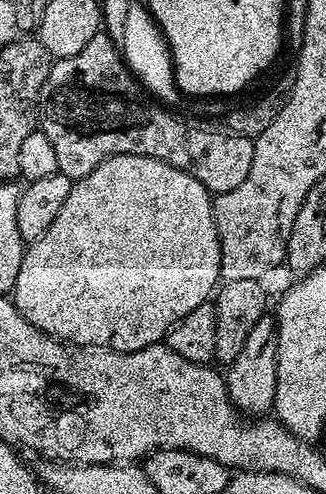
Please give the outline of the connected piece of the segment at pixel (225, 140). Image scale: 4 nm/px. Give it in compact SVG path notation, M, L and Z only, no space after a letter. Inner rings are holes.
M105 31L88 41L87 47L83 47L79 55L54 60L47 83L43 83L43 91L39 91L37 120L43 135L51 139L51 147L55 147L57 172L75 182L95 171L95 167L99 167L99 163L108 157L130 153L159 159L171 167L179 167L179 171L187 171L187 175L199 179L199 183L203 183L203 187L213 195L235 191L235 187L247 179L247 171L251 171L254 138L233 133L227 127L212 129L209 125L184 121L156 100L137 101L137 96L142 93L141 85L122 57L118 42L113 41Z

